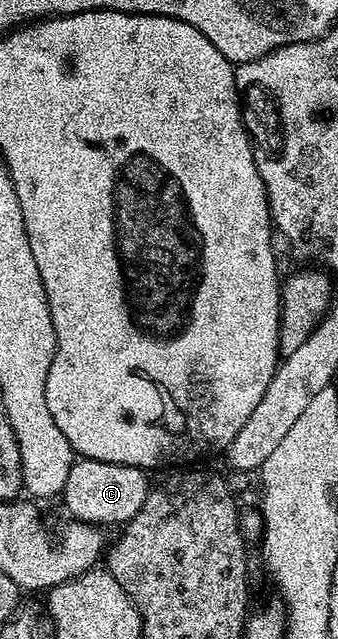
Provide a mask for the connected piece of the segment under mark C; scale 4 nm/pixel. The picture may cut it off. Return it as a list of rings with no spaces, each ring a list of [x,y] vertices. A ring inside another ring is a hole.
[[[84,458],[74,459],[71,474],[67,474],[67,486],[63,493],[65,508],[74,520],[82,520],[85,524],[106,526],[117,524],[124,526],[135,514],[139,514],[139,506],[147,498],[151,487],[146,473],[135,466],[112,464]]]

